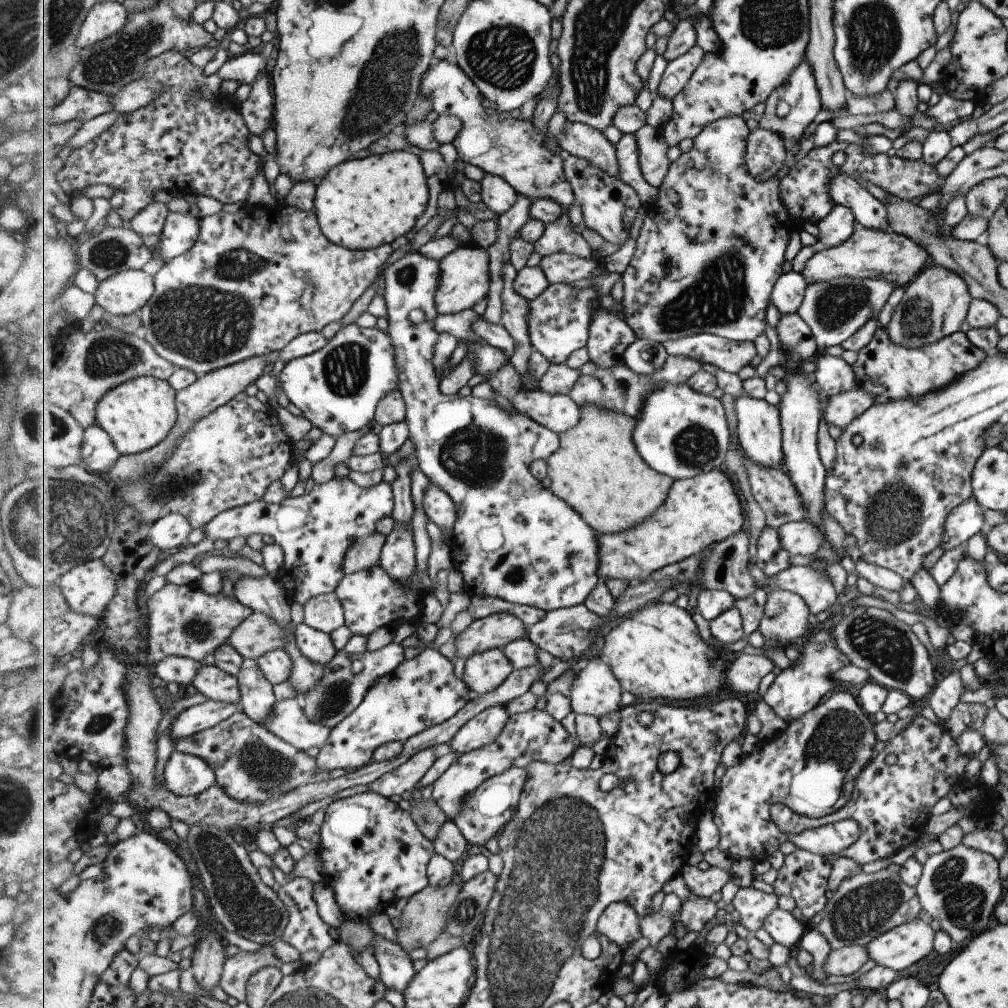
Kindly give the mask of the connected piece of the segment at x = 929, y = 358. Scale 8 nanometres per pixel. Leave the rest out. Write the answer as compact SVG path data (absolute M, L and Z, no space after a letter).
M878 325L871 340L857 352L850 368L855 387L863 388L869 396L873 396L874 404L884 404L891 400L917 400L929 392L941 390L955 382L963 372L981 364L985 356L961 331L953 332L933 344L923 344L921 348L903 348L893 344L887 338L885 327Z

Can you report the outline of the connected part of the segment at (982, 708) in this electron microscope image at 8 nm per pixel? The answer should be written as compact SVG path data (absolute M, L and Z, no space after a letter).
M959 702L953 706L951 714L947 716L944 724L941 726L951 738L955 739L963 730L977 730L981 731L981 726L987 708L984 704L968 704Z

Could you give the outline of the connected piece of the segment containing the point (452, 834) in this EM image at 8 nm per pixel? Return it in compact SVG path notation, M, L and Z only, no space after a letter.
M453 819L443 826L434 844L436 845L436 853L445 856L451 862L462 863L466 853L470 851L465 834L461 832L461 828Z

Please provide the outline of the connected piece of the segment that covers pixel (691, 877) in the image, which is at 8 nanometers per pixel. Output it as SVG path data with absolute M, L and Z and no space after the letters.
M687 865L683 868L681 875L691 894L709 897L721 892L725 888L725 884L731 880L733 873L715 867L701 872L699 868Z

